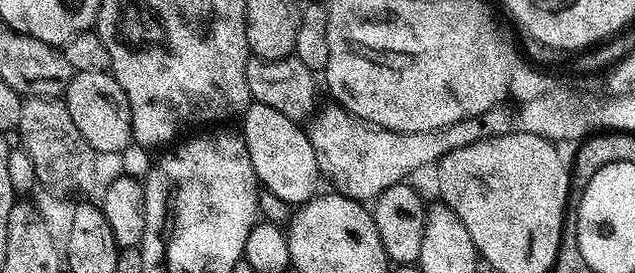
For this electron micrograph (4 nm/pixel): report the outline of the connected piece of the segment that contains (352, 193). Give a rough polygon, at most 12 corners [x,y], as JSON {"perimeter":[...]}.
{"perimeter":[[508,105],[396,133],[343,107],[308,134],[319,172],[373,201],[449,151],[514,131]]}

